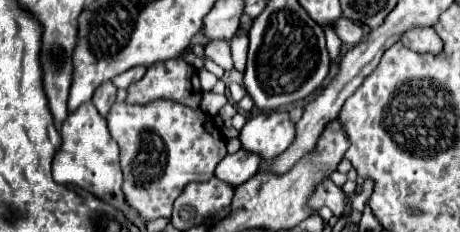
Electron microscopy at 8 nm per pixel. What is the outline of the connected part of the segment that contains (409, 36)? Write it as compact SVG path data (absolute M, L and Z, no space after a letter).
M414 26L402 34L402 44L414 52L440 52L440 36L430 26Z

